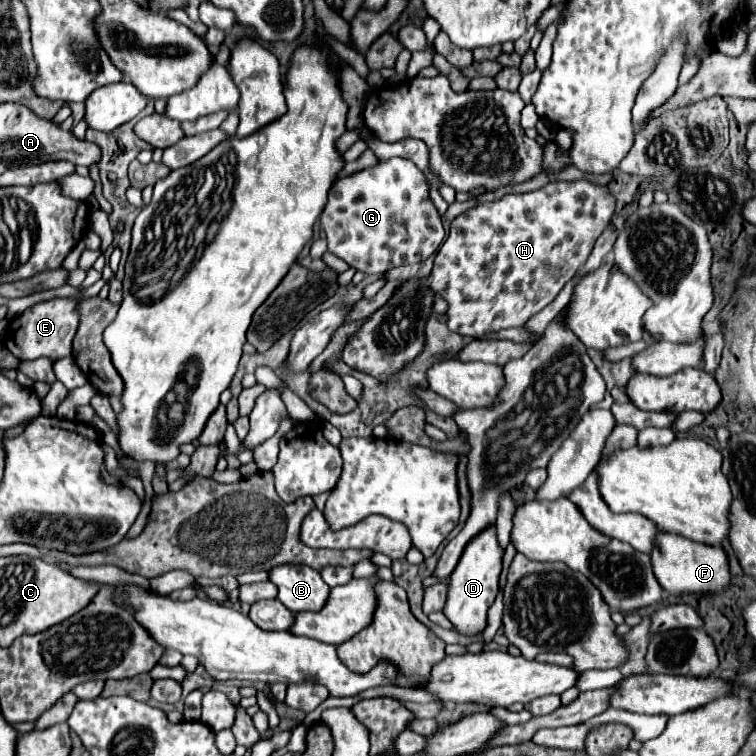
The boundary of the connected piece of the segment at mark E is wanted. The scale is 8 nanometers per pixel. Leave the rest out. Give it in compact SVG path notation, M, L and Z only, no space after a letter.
M51 299L51 301L41 301L21 315L21 329L19 329L19 317L11 319L9 327L9 349L11 353L21 359L21 361L31 361L39 357L49 357L49 359L59 359L59 357L69 357L71 355L71 339L75 335L77 327L77 313L75 313L77 299Z

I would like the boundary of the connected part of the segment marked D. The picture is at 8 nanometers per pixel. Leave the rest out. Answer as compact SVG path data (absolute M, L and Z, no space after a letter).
M495 525L485 527L477 533L465 547L455 571L449 581L449 595L443 613L455 625L455 629L463 635L477 635L487 627L487 611L499 593L499 575L503 565L505 549L499 545L495 535Z

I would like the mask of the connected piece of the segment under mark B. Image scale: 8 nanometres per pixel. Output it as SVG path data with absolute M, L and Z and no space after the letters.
M307 565L273 567L269 581L277 585L277 599L293 613L319 611L329 595L329 587L323 583L319 571Z

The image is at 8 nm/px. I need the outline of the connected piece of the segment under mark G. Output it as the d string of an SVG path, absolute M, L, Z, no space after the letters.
M403 157L379 161L373 167L339 177L321 215L329 251L365 275L383 275L387 269L421 263L443 243L441 215L429 197L421 169Z

